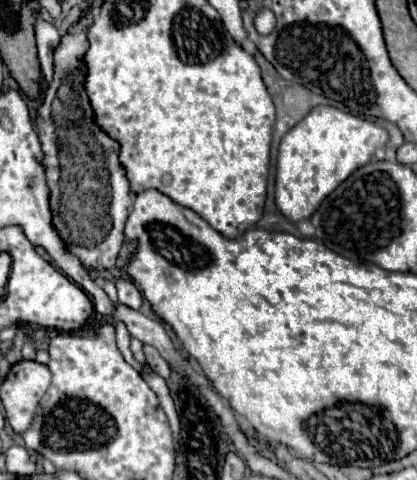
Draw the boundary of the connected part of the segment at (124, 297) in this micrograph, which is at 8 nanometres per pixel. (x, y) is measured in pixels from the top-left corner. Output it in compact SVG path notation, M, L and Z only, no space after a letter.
M118 279L116 281L116 289L118 289L118 303L132 307L132 309L140 309L142 305L142 295L138 291L138 287L132 281L126 279Z

